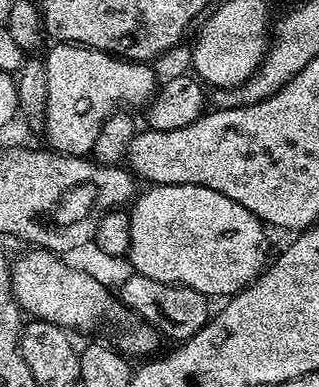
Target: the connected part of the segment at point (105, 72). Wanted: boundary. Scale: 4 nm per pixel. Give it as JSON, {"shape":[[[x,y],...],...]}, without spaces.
{"shape":[[[55,43],[52,44],[52,49],[48,48],[45,53],[45,60],[47,63],[47,104],[43,110],[43,119],[45,122],[45,134],[47,133],[46,144],[50,146],[54,152],[62,153],[64,157],[87,157],[88,154],[94,150],[95,144],[97,143],[97,137],[101,135],[101,127],[107,122],[108,117],[112,113],[116,112],[117,106],[115,105],[120,101],[120,106],[129,107],[125,105],[140,105],[140,107],[146,106],[150,102],[151,98],[155,96],[157,92],[157,81],[155,85],[155,73],[150,68],[152,67],[147,63],[140,63],[137,61],[129,61],[122,57],[117,57],[113,53],[106,53],[100,49],[91,49],[88,45],[68,45],[66,43]]]}

